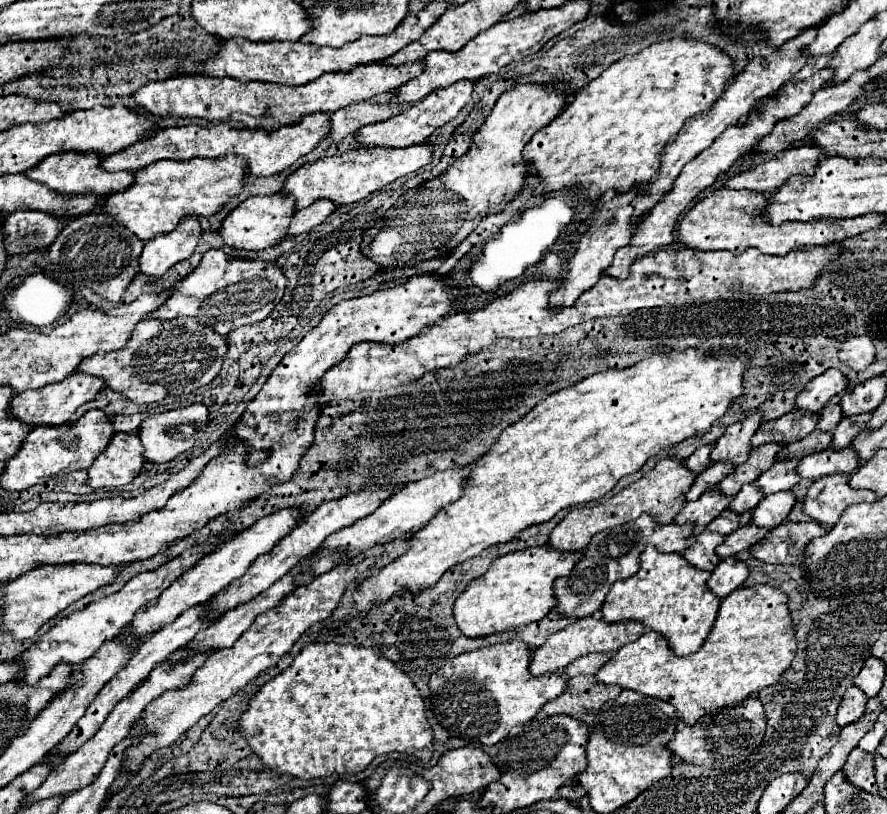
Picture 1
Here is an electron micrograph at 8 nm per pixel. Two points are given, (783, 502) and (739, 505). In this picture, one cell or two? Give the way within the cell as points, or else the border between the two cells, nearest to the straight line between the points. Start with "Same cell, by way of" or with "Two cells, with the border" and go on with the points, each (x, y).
Two cells, with the border (752, 511), (753, 509), (755, 509), (755, 507), (757, 507), (759, 501), (763, 499), (764, 495)

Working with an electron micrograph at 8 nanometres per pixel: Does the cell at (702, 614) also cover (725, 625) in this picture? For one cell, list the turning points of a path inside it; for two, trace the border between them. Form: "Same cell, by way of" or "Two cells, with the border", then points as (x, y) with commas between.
Two cells, with the border (646, 630), (657, 631), (657, 633), (663, 635), (670, 643), (675, 655), (687, 656), (696, 653), (705, 644), (711, 629), (713, 629), (722, 600)

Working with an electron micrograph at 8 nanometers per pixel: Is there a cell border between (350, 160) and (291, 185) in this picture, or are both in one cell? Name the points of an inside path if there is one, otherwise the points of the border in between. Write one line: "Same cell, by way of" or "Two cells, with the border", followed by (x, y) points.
Same cell, by way of (347, 166), (324, 169)

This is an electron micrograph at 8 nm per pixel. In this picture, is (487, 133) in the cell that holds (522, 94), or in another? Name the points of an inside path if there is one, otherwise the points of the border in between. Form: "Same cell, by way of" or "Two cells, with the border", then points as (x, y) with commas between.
Same cell, by way of (508, 119)

